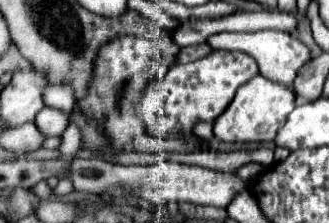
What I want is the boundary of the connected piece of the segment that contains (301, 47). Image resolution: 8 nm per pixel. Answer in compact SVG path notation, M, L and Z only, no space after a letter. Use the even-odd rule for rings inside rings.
M255 31L255 33L219 33L211 37L211 47L213 49L237 49L247 55L251 55L259 63L259 71L265 79L291 85L293 79L297 77L299 69L311 61L311 49L299 41L297 37L283 33L283 31Z

